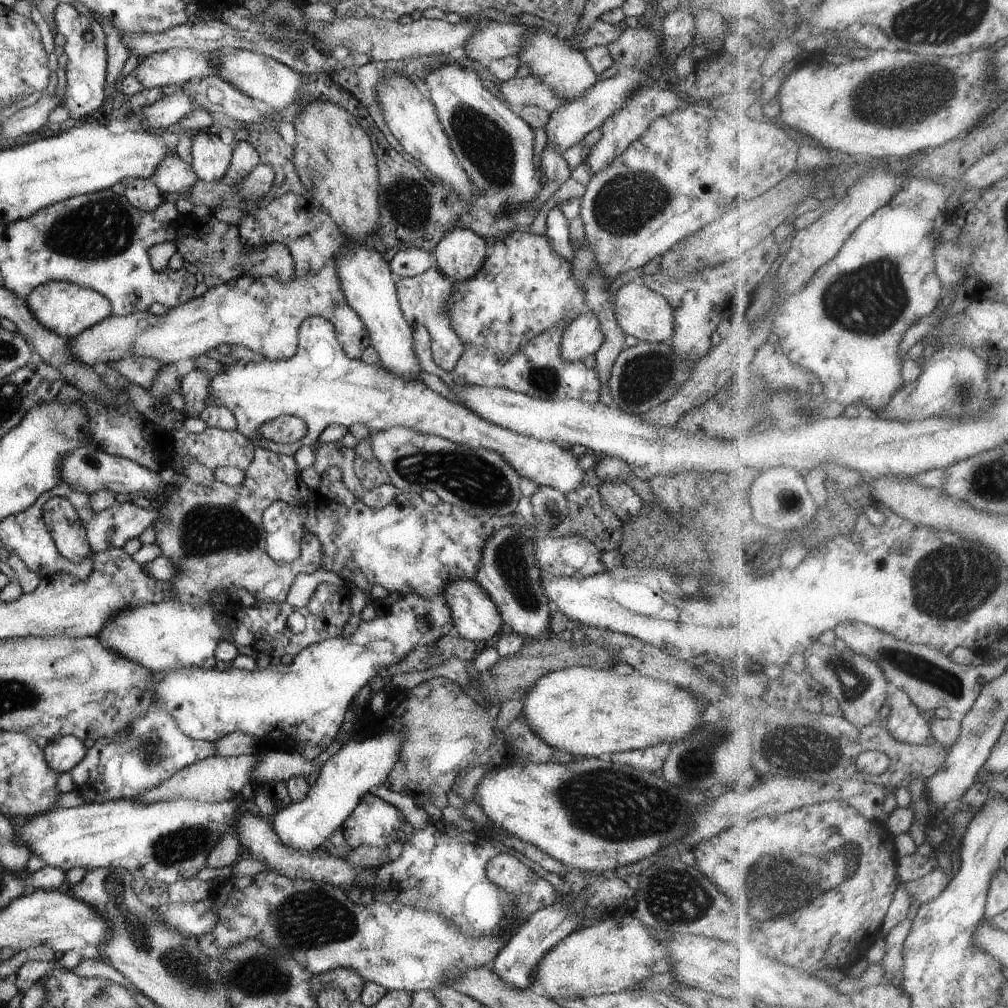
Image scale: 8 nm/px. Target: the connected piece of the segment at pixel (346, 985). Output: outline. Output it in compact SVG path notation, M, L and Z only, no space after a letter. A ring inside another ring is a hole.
M334 969L321 975L314 975L309 980L309 985L313 995L317 998L321 990L328 985L341 989L345 994L346 1000L351 1003L358 1000L363 984L366 983L363 978L348 969Z

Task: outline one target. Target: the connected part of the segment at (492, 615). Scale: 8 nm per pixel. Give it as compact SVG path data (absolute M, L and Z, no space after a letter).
M458 577L447 584L442 592L449 609L454 626L454 633L463 639L475 642L481 647L485 642L494 638L502 628L502 617L497 606L492 602L488 593L475 579Z

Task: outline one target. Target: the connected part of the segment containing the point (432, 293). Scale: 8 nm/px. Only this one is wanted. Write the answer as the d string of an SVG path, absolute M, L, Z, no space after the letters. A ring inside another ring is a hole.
M437 267L429 268L415 277L400 277L396 282L399 305L404 318L412 328L423 326L429 330L434 362L447 371L458 362L464 350L461 338L454 332L447 317L452 285L452 280Z

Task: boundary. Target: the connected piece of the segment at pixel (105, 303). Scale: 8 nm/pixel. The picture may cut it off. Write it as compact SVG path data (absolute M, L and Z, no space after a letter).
M45 282L43 285L34 287L24 300L33 317L43 324L44 328L67 339L73 339L80 334L80 331L86 330L112 315L110 301L102 293L69 282Z

